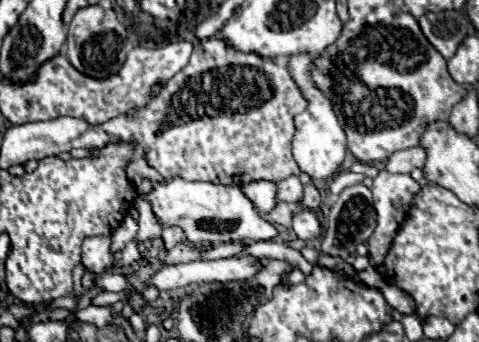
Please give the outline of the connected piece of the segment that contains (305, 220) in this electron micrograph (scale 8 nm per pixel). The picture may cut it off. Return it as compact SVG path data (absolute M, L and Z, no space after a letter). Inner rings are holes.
M302 209L292 219L292 229L302 241L314 241L322 235L322 227L318 221L318 215L310 209Z

